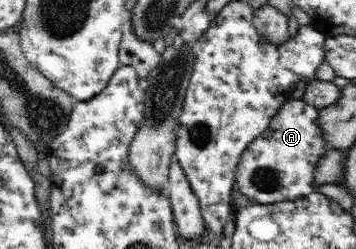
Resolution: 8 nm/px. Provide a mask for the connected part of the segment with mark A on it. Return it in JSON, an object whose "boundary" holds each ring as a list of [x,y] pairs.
{"boundary":[[[292,98],[283,103],[272,117],[268,129],[244,149],[235,172],[236,190],[251,202],[262,205],[296,201],[317,189],[314,172],[325,151],[332,148],[317,124],[318,110],[303,100]]]}

